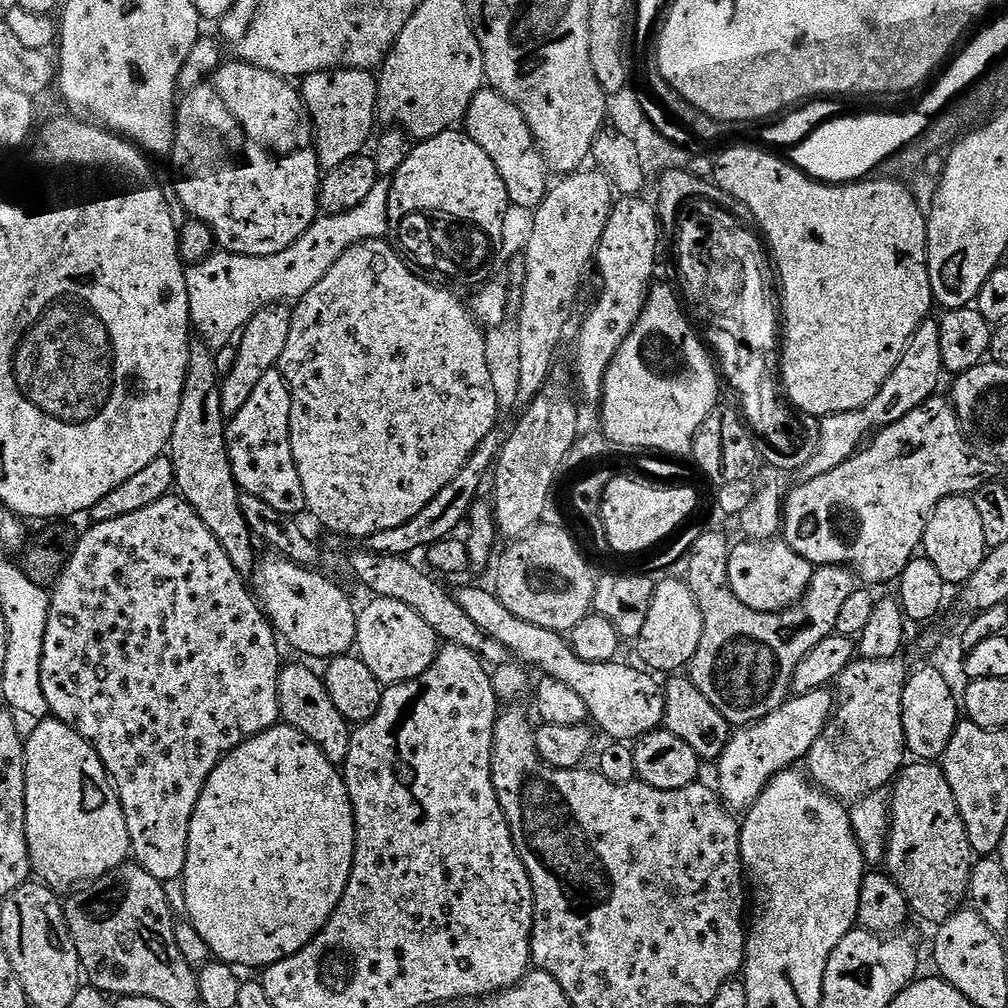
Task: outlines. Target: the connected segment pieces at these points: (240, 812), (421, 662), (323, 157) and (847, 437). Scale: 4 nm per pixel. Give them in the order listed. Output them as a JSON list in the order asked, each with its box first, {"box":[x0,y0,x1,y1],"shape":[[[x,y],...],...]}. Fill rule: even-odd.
[{"box":[182,722,356,970],"shape":[[[277,722],[262,734],[252,736],[245,744],[238,745],[220,761],[198,798],[198,806],[194,806],[194,814],[190,818],[186,866],[182,877],[184,908],[188,911],[188,920],[192,923],[193,930],[204,939],[205,946],[216,955],[213,957],[217,961],[239,966],[241,969],[256,968],[255,970],[263,970],[274,962],[282,962],[292,954],[298,954],[298,950],[305,948],[328,925],[328,919],[340,905],[340,899],[348,885],[355,849],[356,819],[352,813],[350,794],[341,769],[331,764],[326,754],[322,754],[322,750],[318,750],[314,742],[305,740],[298,730],[283,722]]]},{"box":[355,596,438,686],"shape":[[[381,596],[369,599],[365,608],[359,609],[356,617],[355,655],[370,669],[370,674],[378,678],[382,686],[401,684],[407,680],[417,680],[436,660],[438,637],[436,632],[410,606],[394,602],[394,598]]]},{"box":[302,68,378,170],"shape":[[[337,68],[331,72],[315,72],[303,77],[302,95],[308,117],[312,120],[312,130],[316,141],[316,153],[321,169],[327,170],[342,166],[351,156],[359,156],[365,151],[364,143],[372,136],[372,127],[378,124],[378,80],[371,71],[362,68]]]},{"box":[799,318,944,481],"shape":[[[929,318],[918,326],[918,330],[912,335],[912,341],[908,344],[908,349],[904,351],[903,358],[898,362],[898,366],[890,374],[890,378],[886,378],[886,382],[880,387],[878,394],[865,408],[819,417],[820,445],[814,458],[810,458],[810,462],[806,462],[806,466],[800,468],[799,479],[805,481],[818,478],[855,456],[861,445],[865,443],[866,437],[873,430],[885,428],[906,418],[906,414],[910,414],[910,410],[918,410],[918,406],[922,406],[922,402],[937,395],[939,388],[936,387],[940,384],[940,376],[944,375],[944,363],[940,349],[940,325],[935,319]]]}]

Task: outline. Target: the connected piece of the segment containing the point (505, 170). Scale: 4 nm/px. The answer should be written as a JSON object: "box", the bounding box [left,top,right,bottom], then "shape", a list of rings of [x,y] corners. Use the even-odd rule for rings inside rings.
{"box":[462,86,550,209],"shape":[[[485,86],[480,89],[478,94],[474,94],[468,107],[468,113],[464,115],[462,128],[471,140],[478,142],[478,146],[482,146],[482,150],[486,150],[486,154],[490,154],[490,162],[494,162],[494,166],[498,166],[498,174],[502,174],[502,182],[506,182],[509,201],[515,207],[517,204],[520,208],[537,209],[550,189],[550,181],[548,182],[550,165],[545,160],[539,144],[536,143],[522,110],[518,110],[515,102],[508,100],[500,92],[492,91],[491,87]]]}

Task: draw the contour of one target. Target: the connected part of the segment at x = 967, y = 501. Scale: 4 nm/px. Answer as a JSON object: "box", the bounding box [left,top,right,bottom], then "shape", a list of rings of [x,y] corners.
{"box":[922,495,989,585],"shape":[[[971,495],[947,496],[942,502],[938,502],[924,531],[922,552],[926,559],[938,569],[938,574],[942,574],[945,585],[967,584],[974,570],[982,566],[984,557],[989,551],[986,533],[982,531],[982,522]]]}

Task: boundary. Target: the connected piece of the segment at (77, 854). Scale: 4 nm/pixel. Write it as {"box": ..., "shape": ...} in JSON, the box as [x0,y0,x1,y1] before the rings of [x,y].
{"box":[24,718,132,890],"shape":[[[49,718],[39,721],[32,733],[27,733],[24,740],[24,801],[26,802],[26,842],[28,843],[28,862],[31,871],[37,881],[43,882],[53,890],[60,888],[75,889],[77,886],[87,885],[93,880],[99,880],[107,872],[129,863],[132,843],[130,842],[130,830],[126,830],[126,814],[122,810],[120,800],[116,796],[116,789],[109,777],[104,763],[98,758],[98,754],[92,749],[92,743],[79,736],[70,726],[66,726],[60,720]]]}

